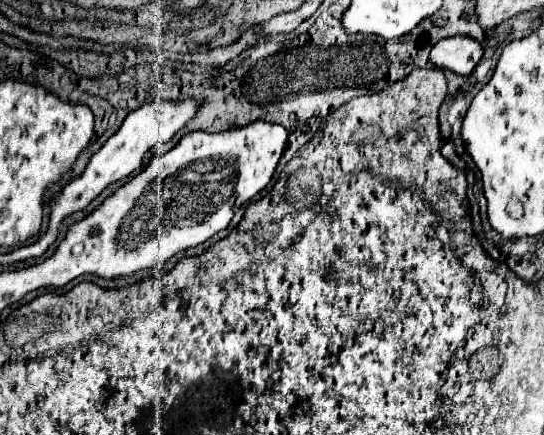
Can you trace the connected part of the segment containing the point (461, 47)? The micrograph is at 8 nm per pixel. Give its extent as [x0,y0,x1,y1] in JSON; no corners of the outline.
[431,35,483,75]

